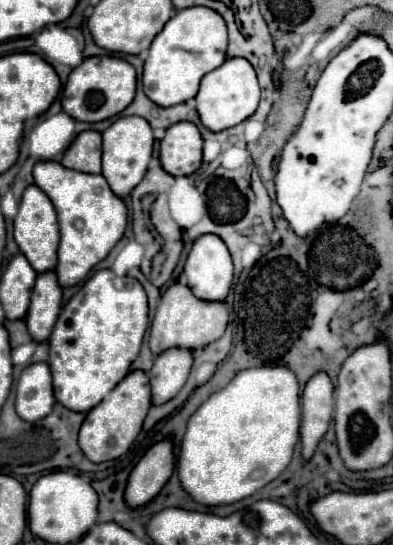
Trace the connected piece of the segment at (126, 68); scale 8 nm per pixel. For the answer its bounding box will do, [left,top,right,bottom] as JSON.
[62,56,136,122]

